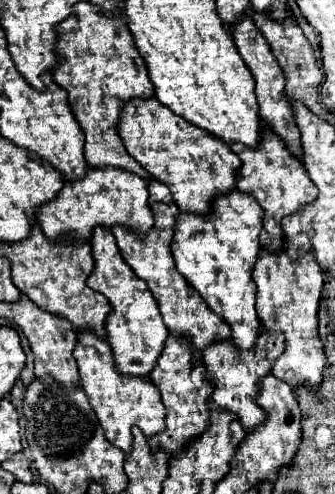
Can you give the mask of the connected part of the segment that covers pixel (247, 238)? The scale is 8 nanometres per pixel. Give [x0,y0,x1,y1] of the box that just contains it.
[172,187,262,349]

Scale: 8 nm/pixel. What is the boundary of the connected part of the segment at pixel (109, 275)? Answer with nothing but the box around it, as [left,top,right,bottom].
[86,229,168,375]

